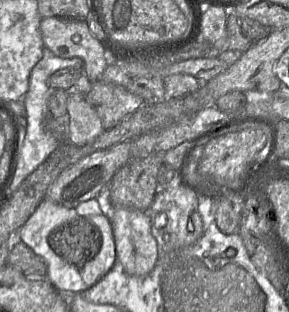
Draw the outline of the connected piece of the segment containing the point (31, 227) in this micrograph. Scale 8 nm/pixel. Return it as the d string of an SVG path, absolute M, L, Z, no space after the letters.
M97 198L82 202L76 208L43 199L21 227L20 240L46 261L47 279L57 290L84 292L99 282L117 259L112 224Z

